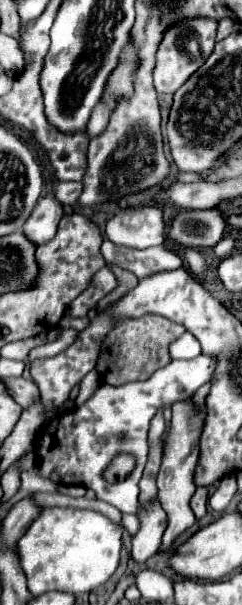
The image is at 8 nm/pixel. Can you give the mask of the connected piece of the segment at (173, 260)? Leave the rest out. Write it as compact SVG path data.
M103 240L101 254L109 264L121 266L133 272L137 278L149 278L151 274L175 270L181 266L181 258L163 246L135 250L127 246L117 246L111 240Z

